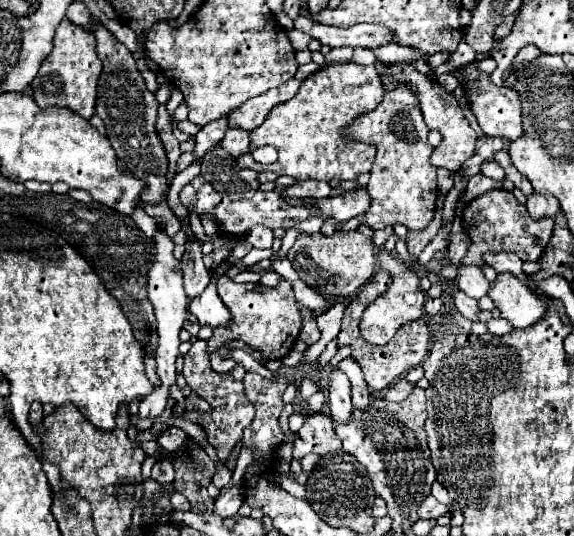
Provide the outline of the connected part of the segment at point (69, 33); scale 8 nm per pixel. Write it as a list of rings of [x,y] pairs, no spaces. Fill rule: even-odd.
[[[63,19],[53,37],[53,51],[41,63],[39,73],[35,75],[33,99],[41,109],[47,107],[67,107],[69,111],[81,115],[83,119],[91,119],[95,115],[95,99],[97,99],[97,81],[101,73],[101,61],[97,57],[95,35],[89,29],[73,25],[69,19]]]

